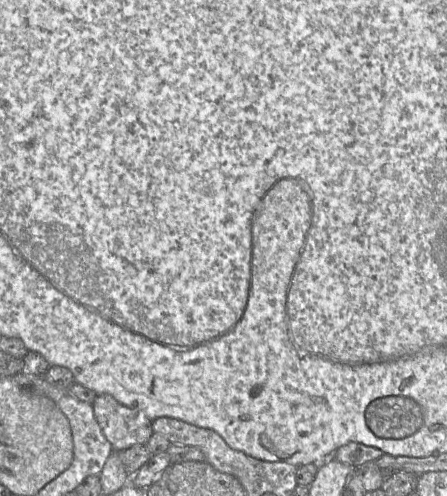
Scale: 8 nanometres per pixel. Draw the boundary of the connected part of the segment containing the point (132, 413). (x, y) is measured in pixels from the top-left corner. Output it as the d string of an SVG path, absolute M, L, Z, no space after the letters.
M109 394L96 395L92 405L103 434L116 452L146 444L153 434L152 421L144 413L121 404Z

